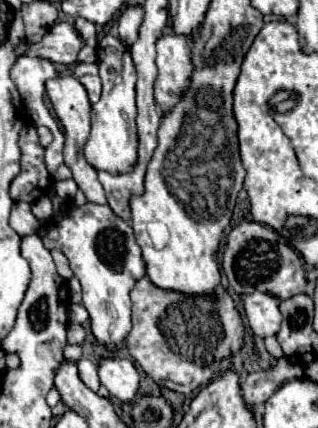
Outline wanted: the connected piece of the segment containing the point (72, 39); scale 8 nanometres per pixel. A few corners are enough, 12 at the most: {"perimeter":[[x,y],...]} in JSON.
{"perimeter":[[55,23],[41,43],[19,47],[21,55],[71,65],[83,39],[71,23]]}

